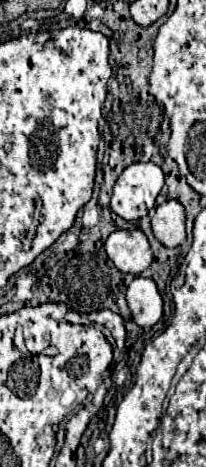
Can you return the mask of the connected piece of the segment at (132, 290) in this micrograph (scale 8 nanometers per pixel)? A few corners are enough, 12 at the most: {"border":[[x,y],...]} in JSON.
{"border":[[137,276],[127,304],[141,328],[163,316],[163,300],[151,278]]}

